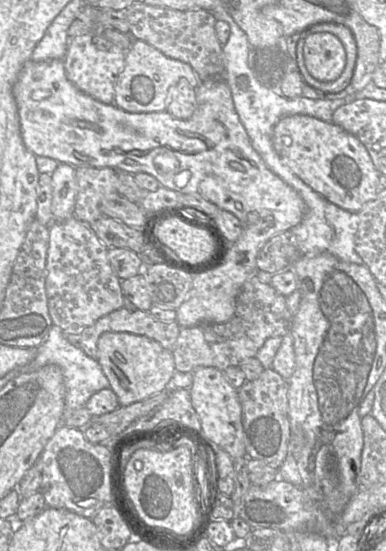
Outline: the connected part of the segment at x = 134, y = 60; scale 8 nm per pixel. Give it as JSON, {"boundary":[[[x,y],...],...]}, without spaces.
{"boundary":[[[134,40],[126,52],[124,70],[115,84],[114,105],[129,113],[166,111],[170,88],[181,78],[185,78],[193,88],[201,83],[187,63],[166,57],[142,40]]]}

